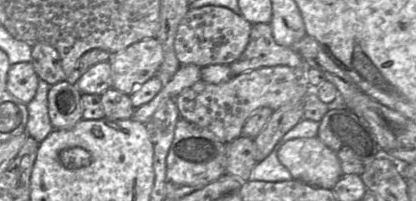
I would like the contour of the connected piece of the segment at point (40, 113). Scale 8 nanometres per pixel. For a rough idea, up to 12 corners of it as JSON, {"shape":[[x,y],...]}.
{"shape":[[39,79],[28,103],[26,133],[39,144],[53,131],[50,85]]}

